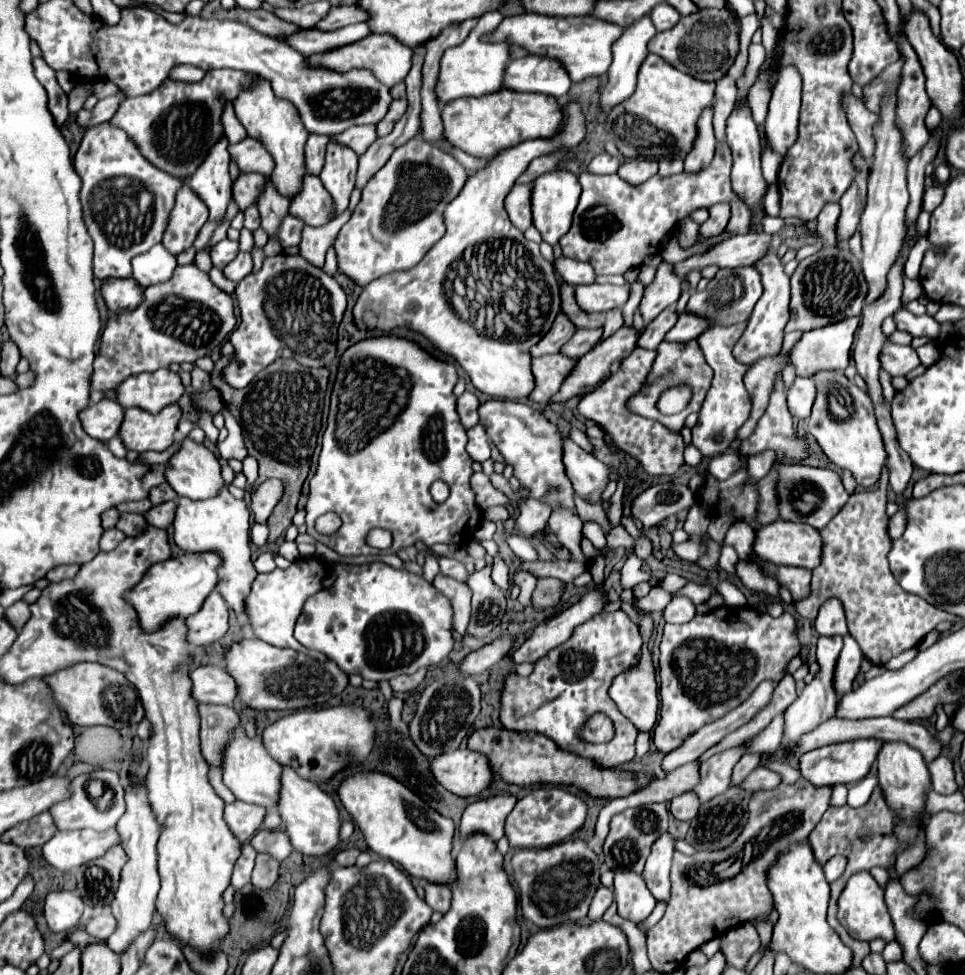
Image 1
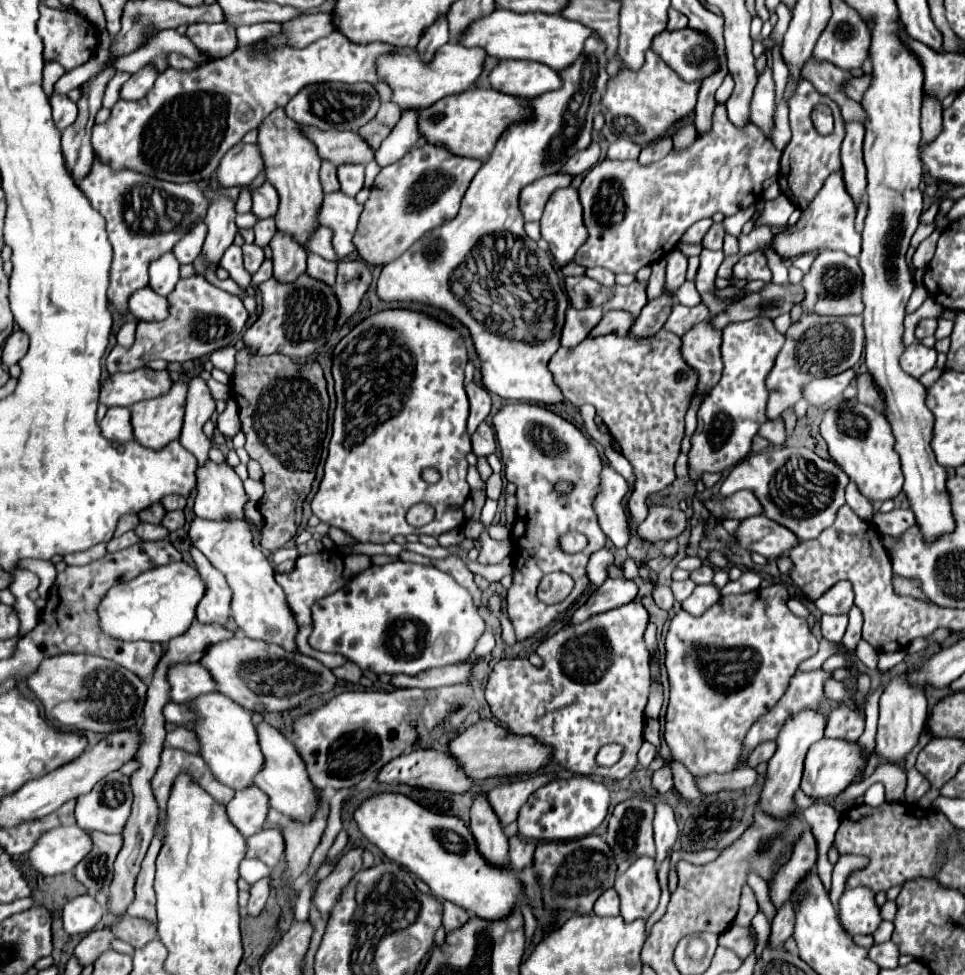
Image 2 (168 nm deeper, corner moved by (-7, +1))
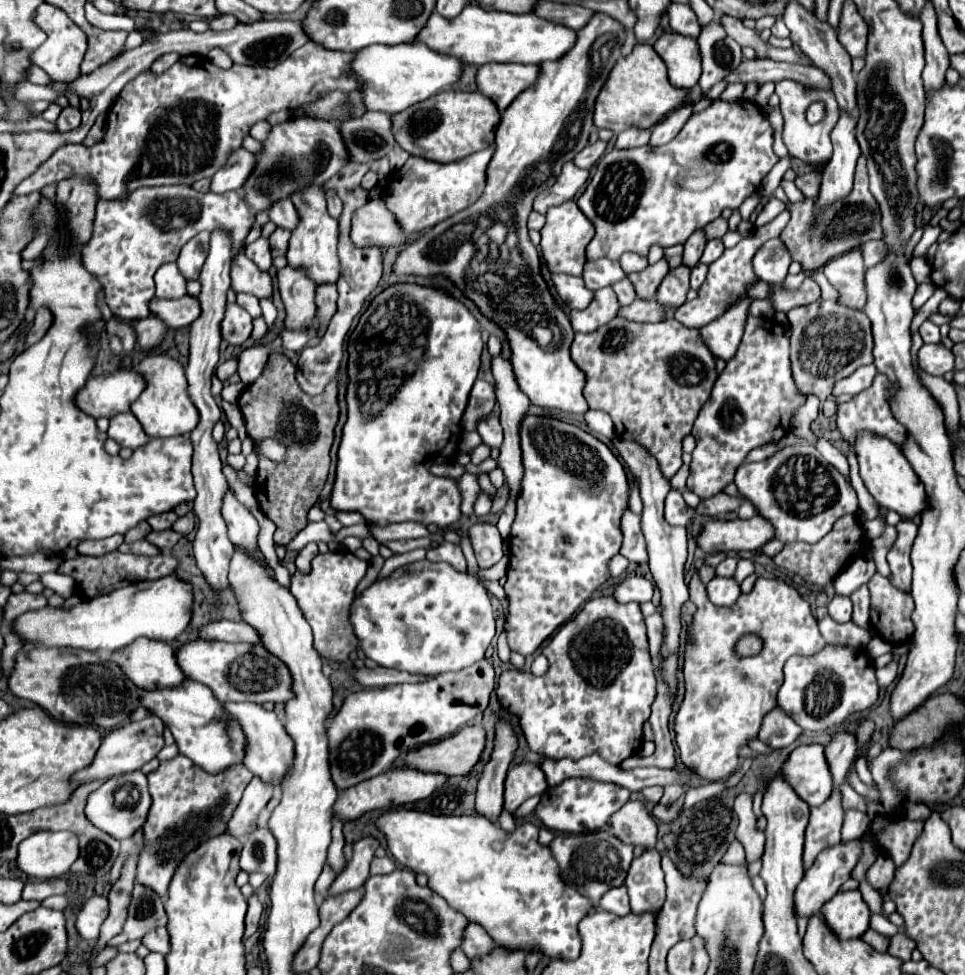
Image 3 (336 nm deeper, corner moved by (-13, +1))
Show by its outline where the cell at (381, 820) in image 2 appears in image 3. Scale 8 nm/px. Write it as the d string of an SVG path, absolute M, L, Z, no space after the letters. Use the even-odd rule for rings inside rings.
M388 811L376 821L378 829L384 831L388 839L388 849L398 863L414 873L424 873L432 891L448 901L450 907L466 915L468 921L478 923L486 933L508 951L540 953L550 959L576 959L582 949L578 923L594 907L586 895L574 891L574 887L562 883L558 875L558 863L550 847L540 847L538 827L534 823L516 825L512 833L500 829L498 823L482 815L430 815L422 811Z

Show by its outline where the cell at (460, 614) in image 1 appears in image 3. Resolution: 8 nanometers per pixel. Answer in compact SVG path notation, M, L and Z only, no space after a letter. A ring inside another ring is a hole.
M444 541L440 547L430 549L426 555L428 561L446 561L450 563L454 569L458 571L466 571L466 559L462 555L462 549L456 543L448 543Z

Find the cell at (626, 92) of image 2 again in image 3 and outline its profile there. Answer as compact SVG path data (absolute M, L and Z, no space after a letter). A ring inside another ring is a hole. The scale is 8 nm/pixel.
M640 43L632 49L630 55L620 57L612 67L594 103L594 125L598 129L610 129L614 133L622 133L628 127L650 129L660 123L660 119L664 119L670 111L686 103L686 99L688 93L684 89L676 89L670 85L666 65L652 49L652 45Z

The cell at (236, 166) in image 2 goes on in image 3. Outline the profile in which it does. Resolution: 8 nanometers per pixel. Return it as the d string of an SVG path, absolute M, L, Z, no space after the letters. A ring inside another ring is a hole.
M240 147L230 155L226 165L216 171L216 175L210 179L210 191L212 193L224 193L230 189L238 189L244 185L246 177L254 169L254 155Z

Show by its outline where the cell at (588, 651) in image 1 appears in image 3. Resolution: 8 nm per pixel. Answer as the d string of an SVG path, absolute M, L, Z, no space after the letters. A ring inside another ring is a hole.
M612 597L590 599L582 611L550 639L544 647L544 655L550 661L546 675L536 677L526 671L508 669L500 675L496 689L500 705L520 717L520 727L530 749L542 757L568 757L574 761L598 753L612 765L620 765L626 757L632 757L642 745L642 727L650 717L650 705L654 701L654 669L638 603L618 603Z

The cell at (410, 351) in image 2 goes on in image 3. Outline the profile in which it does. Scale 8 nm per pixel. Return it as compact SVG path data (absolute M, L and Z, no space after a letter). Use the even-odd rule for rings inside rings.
M394 283L390 287L386 287L382 293L378 293L368 309L360 315L360 321L356 325L356 329L350 335L348 341L348 393L346 393L346 401L348 401L348 421L344 425L342 431L342 443L338 449L338 467L336 467L336 483L332 489L332 497L330 503L334 509L338 511L360 511L368 523L376 523L376 525L388 525L388 523L402 523L402 521L418 521L418 523L436 523L440 529L452 527L458 519L460 519L460 491L456 485L456 479L448 479L448 477L436 477L428 471L428 467L432 463L444 463L454 459L456 455L456 447L458 447L458 439L462 433L460 427L460 419L462 413L466 409L468 403L468 393L476 381L478 369L480 369L480 358L484 348L481 337L480 325L474 319L474 315L468 311L468 307L460 301L456 301L454 297L450 297L446 291L436 289L436 287L424 287L424 285L416 285L416 283Z

